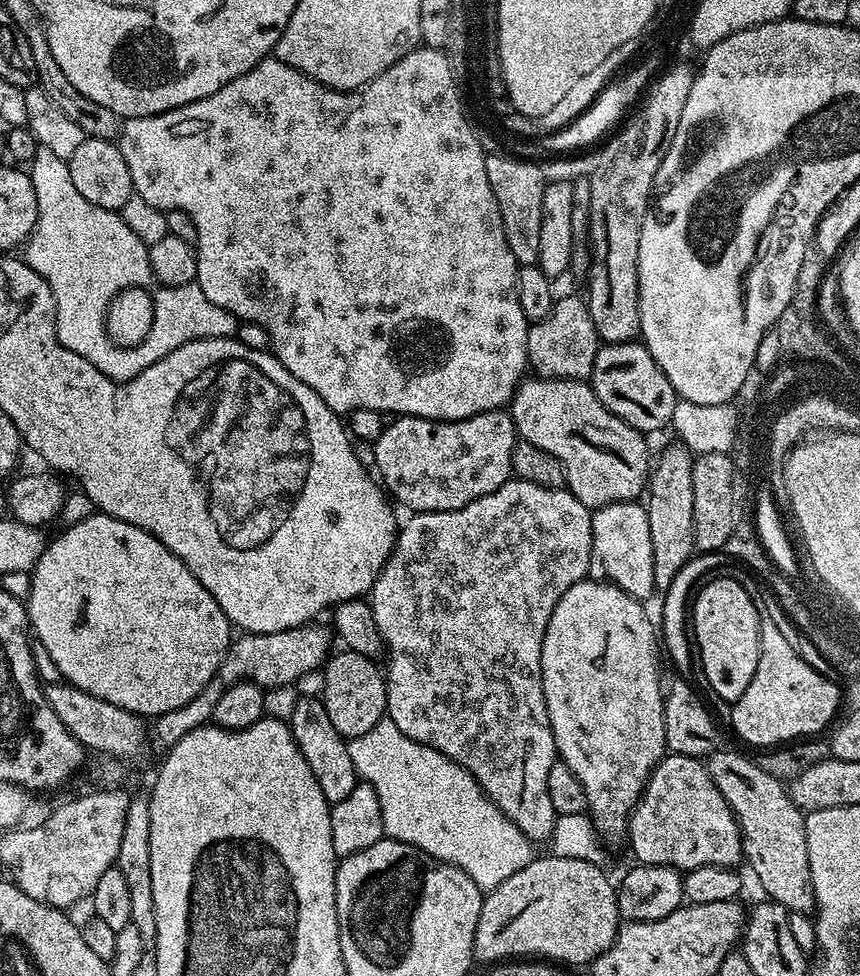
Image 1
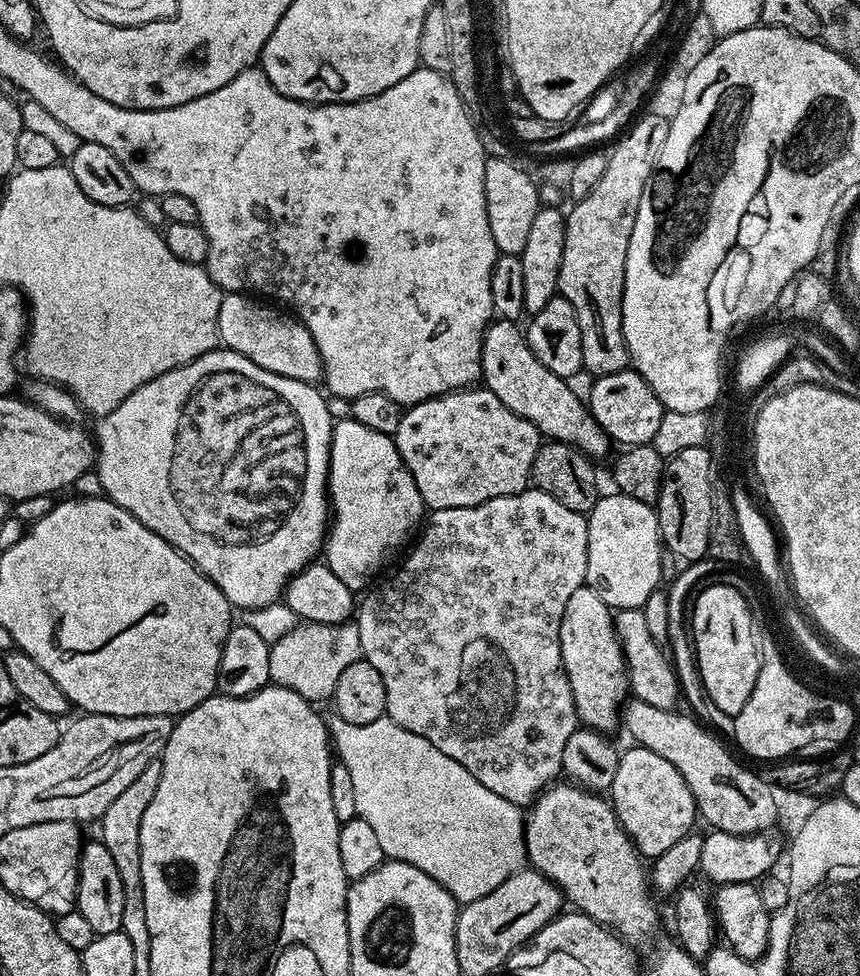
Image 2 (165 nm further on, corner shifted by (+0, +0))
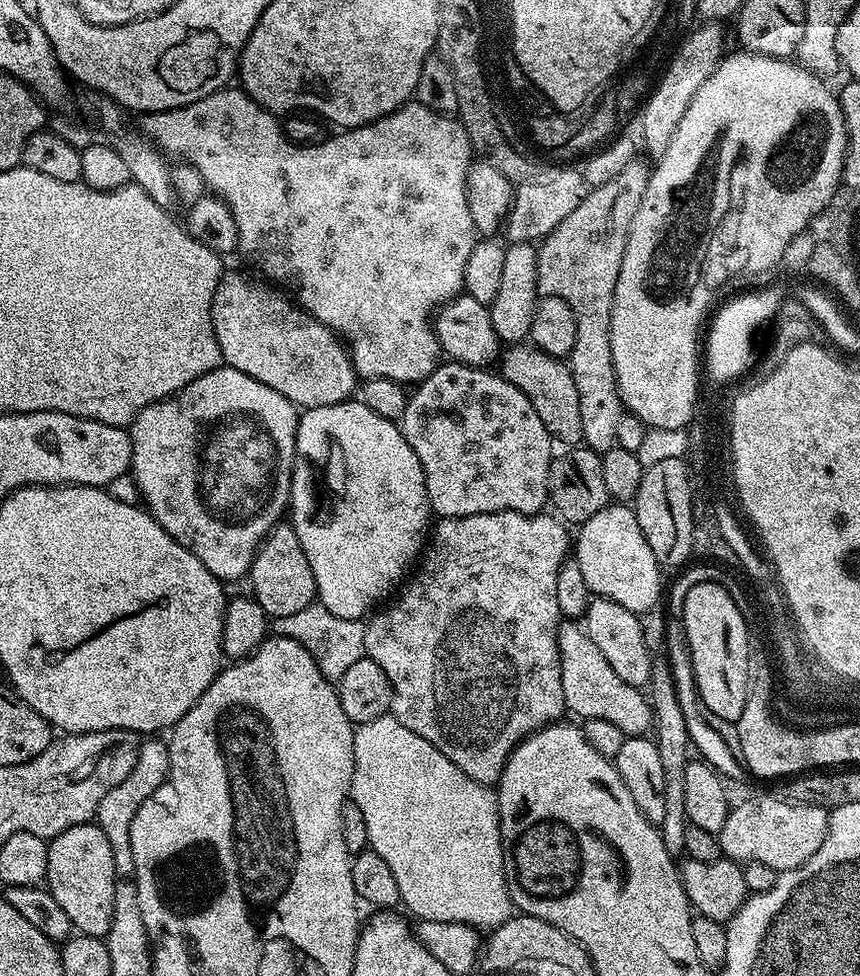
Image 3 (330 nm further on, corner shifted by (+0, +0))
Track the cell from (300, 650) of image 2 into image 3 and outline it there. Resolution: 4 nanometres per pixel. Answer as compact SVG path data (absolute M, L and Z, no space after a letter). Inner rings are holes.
M311 604L305 610L295 614L286 615L284 618L274 618L272 622L273 633L277 636L289 637L300 644L304 644L312 657L318 662L323 676L336 682L342 674L350 670L354 663L365 657L365 630L367 625L361 620L340 618L331 614L324 606Z

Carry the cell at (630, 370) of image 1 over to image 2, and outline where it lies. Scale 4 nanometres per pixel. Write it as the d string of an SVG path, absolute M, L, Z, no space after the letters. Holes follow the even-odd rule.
M631 367L618 370L614 374L597 376L591 381L592 389L586 395L588 411L604 428L609 441L620 443L620 446L638 444L651 445L654 434L665 414L665 406L654 394L654 390Z

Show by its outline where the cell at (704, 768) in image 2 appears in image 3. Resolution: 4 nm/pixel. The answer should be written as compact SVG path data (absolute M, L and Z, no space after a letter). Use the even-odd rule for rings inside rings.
M561 623L556 631L556 641L560 655L564 706L569 713L580 716L581 721L603 718L618 726L618 730L622 730L625 737L644 736L647 728L649 731L653 727L652 707L648 705L647 695L641 689L622 682L622 678L614 674L602 650L598 650L598 646L590 642L587 632L579 623Z

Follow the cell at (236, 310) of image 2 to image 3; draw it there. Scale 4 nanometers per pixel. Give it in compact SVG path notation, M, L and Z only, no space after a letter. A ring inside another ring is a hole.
M228 270L218 282L218 290L214 290L212 321L218 346L222 350L223 363L234 370L242 370L242 374L250 374L250 378L258 382L266 382L270 390L278 390L282 398L286 398L300 410L334 406L349 399L357 391L358 377L352 365L351 355L338 339L337 333L314 319L271 283L256 280L251 280L240 272Z

